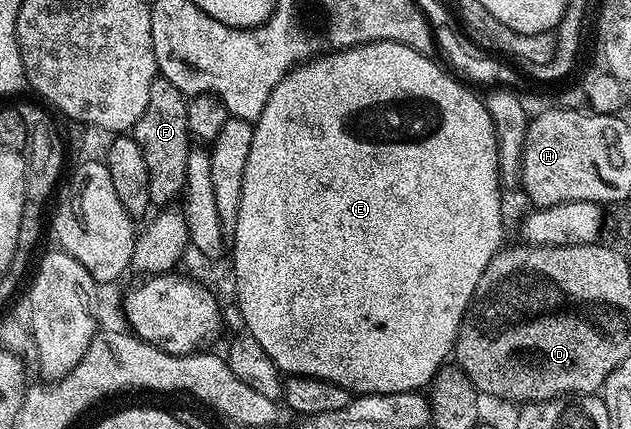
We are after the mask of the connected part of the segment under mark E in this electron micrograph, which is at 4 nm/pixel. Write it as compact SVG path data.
M374 40L368 44L357 44L353 48L332 50L313 60L306 61L288 72L265 102L265 108L253 121L253 144L249 146L249 158L245 161L245 178L241 181L241 210L237 210L237 226L233 233L235 239L235 295L241 312L245 316L247 332L257 342L261 342L261 350L273 358L279 367L280 373L292 376L312 376L333 382L337 386L347 389L352 394L365 392L414 392L423 390L435 379L440 368L444 367L443 360L452 355L455 340L459 336L459 327L467 307L471 304L473 294L477 290L477 282L481 282L481 274L485 274L485 266L504 247L503 241L503 196L501 191L501 177L499 175L499 139L493 126L493 118L489 114L482 95L478 96L462 79L456 78L442 63L434 64L431 56L423 56L409 46L397 43L396 40Z

